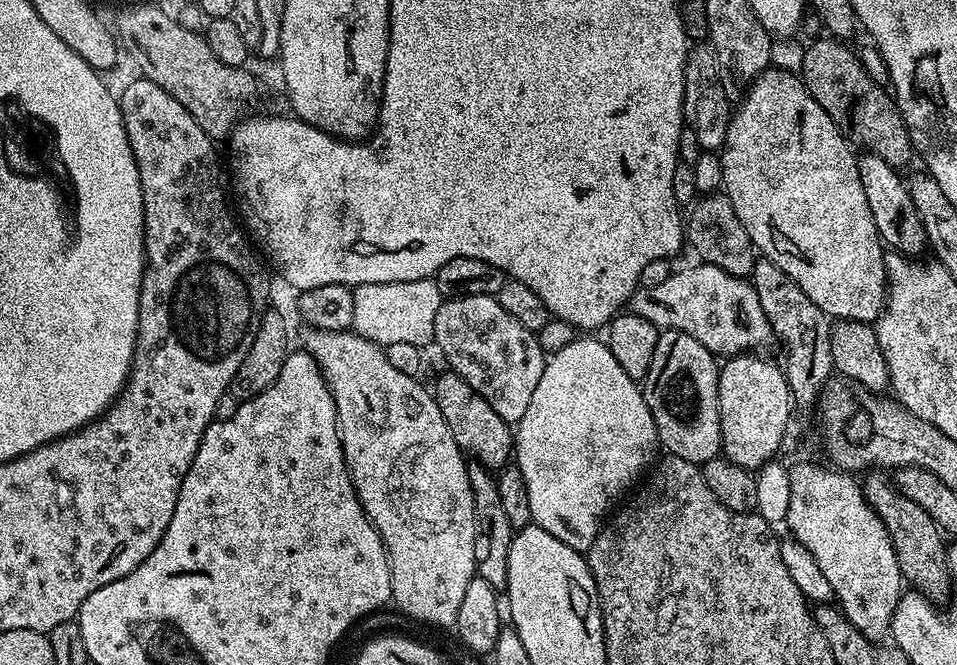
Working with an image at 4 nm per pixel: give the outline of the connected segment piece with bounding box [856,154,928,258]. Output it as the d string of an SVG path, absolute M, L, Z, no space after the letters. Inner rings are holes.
M861 155L857 159L858 174L862 178L862 190L866 194L866 202L870 205L870 214L874 214L874 226L878 226L881 241L893 253L913 258L921 255L920 251L928 248L926 230L918 218L918 210L914 206L914 198L910 198L905 177L890 162L877 156Z

